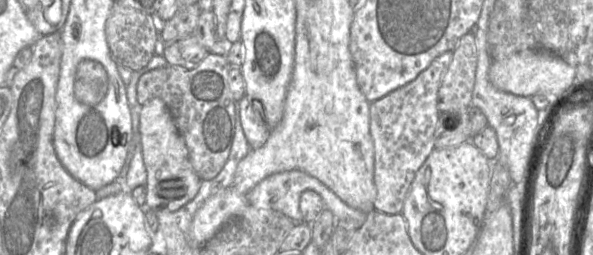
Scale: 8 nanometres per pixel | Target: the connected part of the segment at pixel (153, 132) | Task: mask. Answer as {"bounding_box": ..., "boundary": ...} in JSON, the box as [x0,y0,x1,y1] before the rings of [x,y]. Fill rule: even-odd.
{"bounding_box":[139,98,201,212],"boundary":[[[153,98],[141,106],[139,132],[147,171],[146,204],[155,212],[176,211],[196,196],[201,179],[190,163],[185,141],[162,99]]]}

